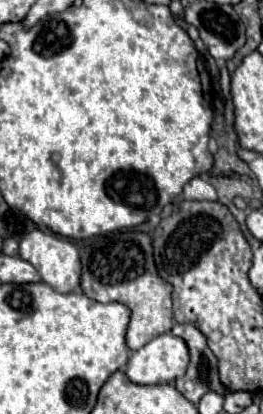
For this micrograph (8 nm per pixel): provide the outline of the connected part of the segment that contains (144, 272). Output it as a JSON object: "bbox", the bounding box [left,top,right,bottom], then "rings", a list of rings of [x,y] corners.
{"bbox":[80,229,172,351],"rings":[[[138,229],[96,235],[82,241],[80,251],[82,291],[94,301],[118,301],[132,309],[132,319],[126,333],[126,345],[132,351],[172,329],[172,285],[166,283],[156,271],[150,235]]]}

